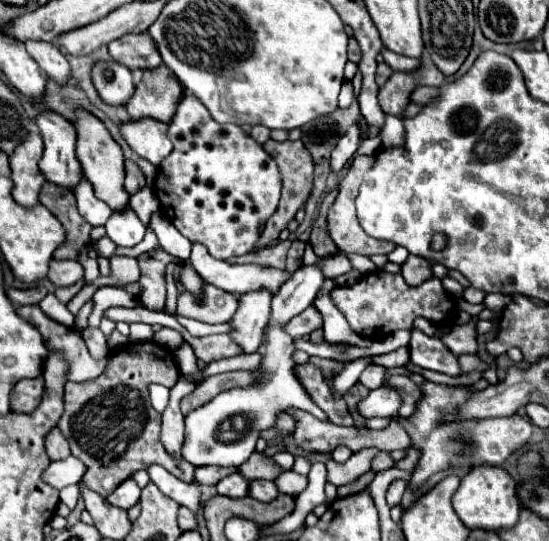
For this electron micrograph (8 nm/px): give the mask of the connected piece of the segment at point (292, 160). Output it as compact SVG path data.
M269 139L263 149L275 159L275 163L279 165L279 171L281 171L281 177L283 177L283 191L281 191L281 203L279 203L279 209L273 213L273 217L267 221L257 245L255 245L255 251L257 249L263 249L267 245L271 245L273 241L277 241L279 233L287 227L287 223L291 219L295 219L295 213L299 207L305 205L309 193L311 193L311 187L313 187L313 159L309 157L309 151L305 149L305 145L301 141L273 141Z

